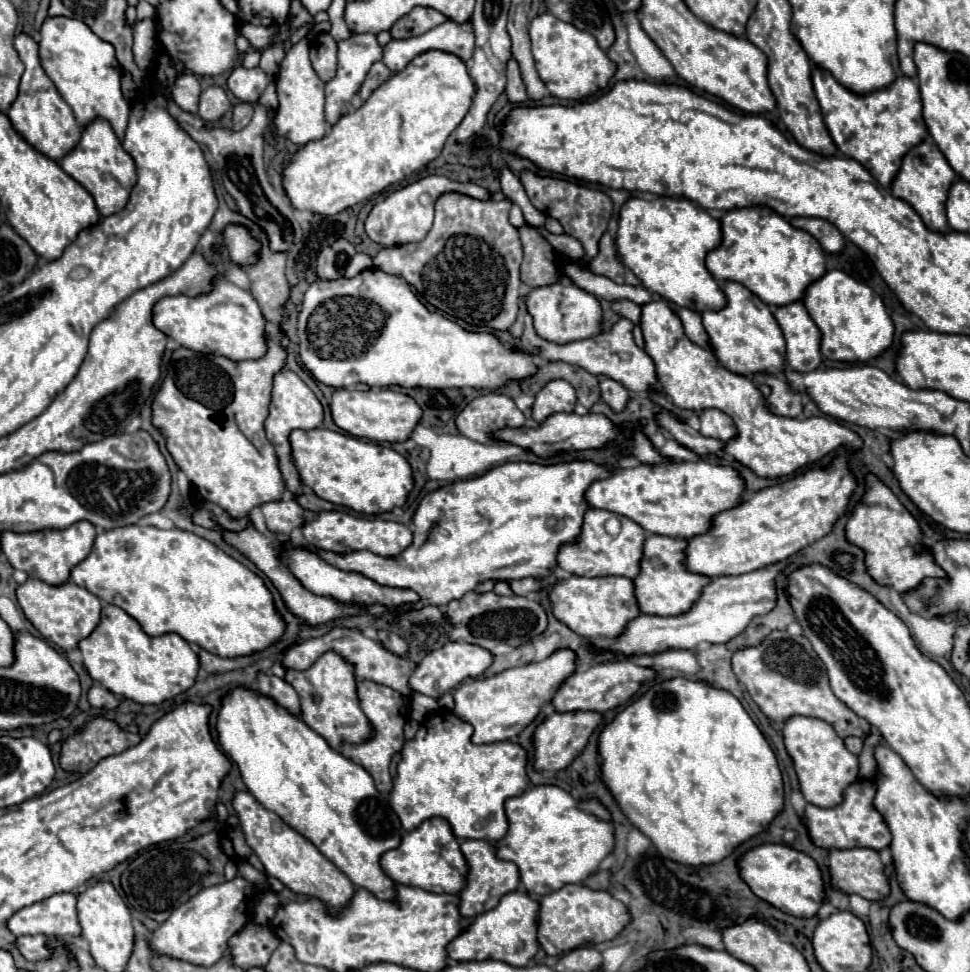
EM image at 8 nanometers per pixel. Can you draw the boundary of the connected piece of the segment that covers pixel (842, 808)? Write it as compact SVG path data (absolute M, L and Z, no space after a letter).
M856 781L844 791L844 801L840 805L822 809L816 805L806 805L804 811L804 827L814 845L824 849L852 849L852 847L868 847L868 849L884 849L890 845L890 829L886 827L882 815L874 809L872 799L876 793L874 781Z

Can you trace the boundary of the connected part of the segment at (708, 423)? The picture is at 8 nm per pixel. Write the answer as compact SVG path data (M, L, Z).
M706 409L700 415L700 433L704 437L714 437L714 439L720 439L726 443L726 441L734 439L738 431L736 431L734 421L726 413L722 413L718 409Z

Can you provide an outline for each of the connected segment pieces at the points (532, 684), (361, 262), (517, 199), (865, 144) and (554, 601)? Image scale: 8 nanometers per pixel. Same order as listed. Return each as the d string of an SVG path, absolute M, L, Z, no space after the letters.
M568 649L552 653L548 659L540 663L528 663L522 667L506 669L494 677L486 679L472 679L472 683L462 683L460 687L454 689L454 715L462 719L464 723L470 723L474 727L472 733L472 743L482 745L482 743L496 743L496 741L510 741L514 739L534 717L540 713L544 703L550 703L554 691L560 687L560 683L574 673L574 653Z
M358 253L358 255L354 257L354 261L350 263L350 267L348 267L348 271L346 271L346 277L354 277L354 275L358 275L360 271L370 269L370 267L372 267L372 259L370 259L366 253Z
M502 169L502 171L500 171L500 185L502 185L504 195L506 195L512 203L516 203L522 211L530 211L530 213L526 213L526 219L532 219L532 211L536 211L536 207L530 203L530 199L528 199L528 195L526 195L526 191L524 191L520 179L518 179L510 169Z
M822 67L812 69L812 85L828 133L844 157L858 159L882 187L890 187L890 179L902 165L902 155L914 143L920 143L928 131L922 119L922 101L918 99L918 83L912 77L900 75L884 89L876 89L866 95L858 95L840 85L830 71Z
M570 575L556 581L548 591L554 617L574 633L590 639L614 639L626 623L640 615L634 603L634 583L628 577L578 577Z

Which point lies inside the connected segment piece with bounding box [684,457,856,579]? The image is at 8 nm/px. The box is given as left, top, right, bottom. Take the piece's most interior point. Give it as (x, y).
(777, 522)

